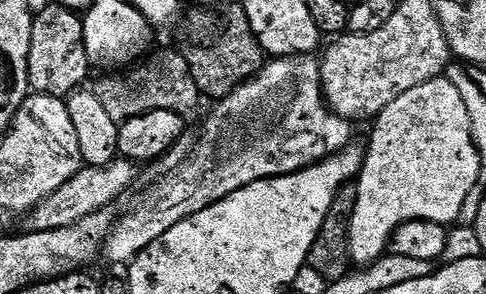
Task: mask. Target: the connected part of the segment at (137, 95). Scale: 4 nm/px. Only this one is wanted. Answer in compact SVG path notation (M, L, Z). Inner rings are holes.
M162 49L151 52L144 60L125 73L103 76L92 90L105 106L106 113L118 124L132 120L142 113L164 111L190 115L202 101L200 90L190 73L190 67L181 50Z

